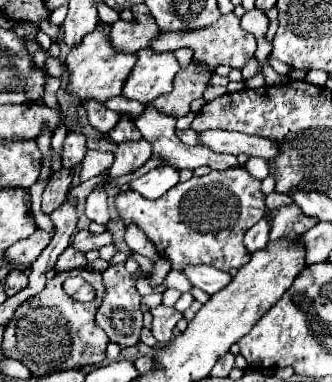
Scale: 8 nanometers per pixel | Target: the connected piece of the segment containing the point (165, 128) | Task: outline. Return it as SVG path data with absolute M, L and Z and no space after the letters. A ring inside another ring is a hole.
M146 105L144 111L142 111L138 117L134 117L134 123L136 123L136 127L140 129L142 137L144 137L146 141L150 141L152 147L154 147L154 153L152 153L152 155L164 159L164 161L166 161L170 167L174 167L174 169L186 169L186 167L188 167L188 169L196 169L196 167L200 167L200 165L208 165L210 169L226 171L226 167L244 167L244 165L238 163L238 159L236 159L234 155L214 153L214 151L210 151L208 147L202 147L202 145L198 145L198 147L188 147L188 145L184 145L184 143L174 135L174 131L176 131L176 121L176 117L162 115L158 109L154 109L154 107L150 107L150 105Z

